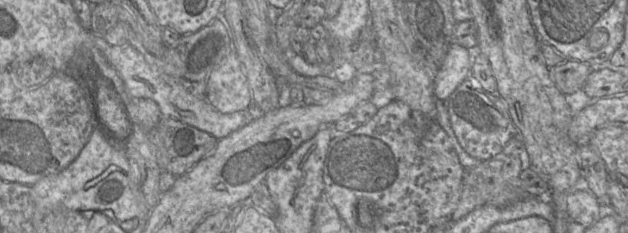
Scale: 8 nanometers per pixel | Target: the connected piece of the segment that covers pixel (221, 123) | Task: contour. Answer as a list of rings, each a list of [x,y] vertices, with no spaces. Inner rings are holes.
[[[99,34],[94,35],[94,43],[121,77],[129,97],[154,100],[160,109],[162,117],[174,118],[205,131],[220,140],[263,114],[256,106],[252,105],[247,110],[222,113],[204,97],[194,96],[180,82],[164,74],[157,66],[148,63],[144,56],[130,44],[110,45]]]

